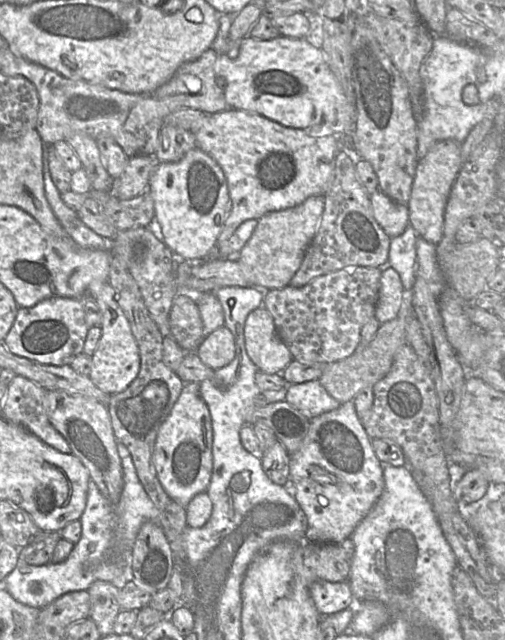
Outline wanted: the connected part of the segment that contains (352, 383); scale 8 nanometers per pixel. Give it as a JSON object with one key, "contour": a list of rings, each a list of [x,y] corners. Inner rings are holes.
{"contour":[[[404,288],[404,291],[406,292],[406,294],[401,304],[398,315],[394,319],[380,324],[373,340],[368,345],[363,348],[358,347],[358,349],[352,355],[346,357],[345,359],[324,365],[323,373],[319,379],[319,382],[324,386],[328,393],[341,404],[352,401],[361,390],[367,387],[373,387],[379,380],[381,380],[389,372],[396,351],[403,344],[407,343],[406,323],[410,316],[413,315],[412,288],[410,291],[407,291]]]}

